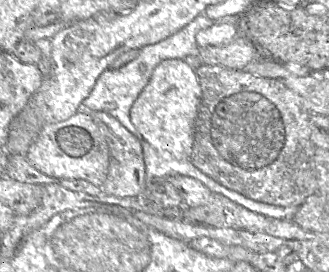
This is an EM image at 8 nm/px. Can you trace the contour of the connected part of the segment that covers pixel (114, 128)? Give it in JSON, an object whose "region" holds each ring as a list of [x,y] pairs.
{"region":[[[103,111],[90,112],[109,147],[109,170],[102,191],[117,197],[136,197],[147,187],[145,163],[140,141],[115,117]]]}

